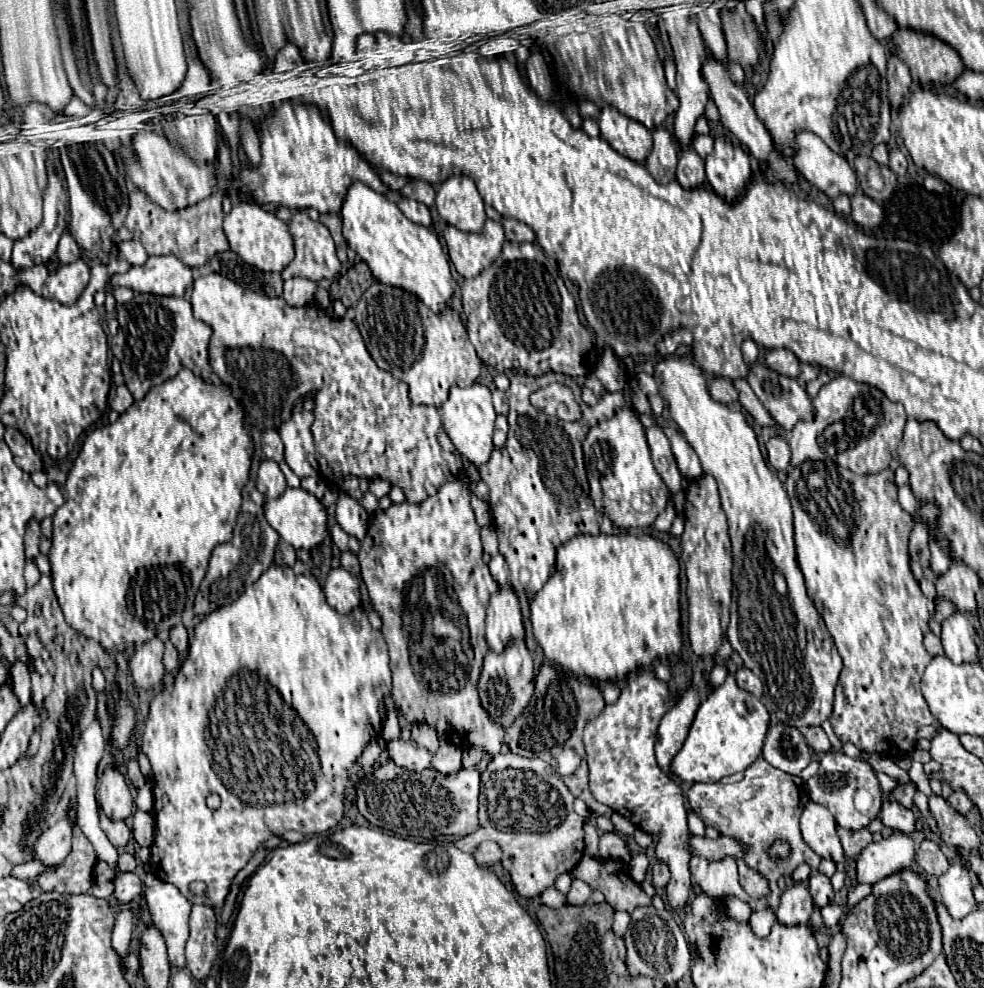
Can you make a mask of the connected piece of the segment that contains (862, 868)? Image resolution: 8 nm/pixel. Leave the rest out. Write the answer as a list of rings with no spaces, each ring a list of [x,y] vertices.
[[[893,832],[881,842],[871,842],[861,850],[859,858],[855,860],[857,882],[875,884],[893,872],[911,868],[913,858],[915,846],[911,836],[903,832]]]

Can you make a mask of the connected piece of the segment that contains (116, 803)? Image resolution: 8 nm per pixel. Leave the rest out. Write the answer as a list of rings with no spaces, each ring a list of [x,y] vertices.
[[[113,764],[105,766],[105,772],[99,778],[97,802],[113,820],[125,820],[133,814],[133,798],[127,780]]]

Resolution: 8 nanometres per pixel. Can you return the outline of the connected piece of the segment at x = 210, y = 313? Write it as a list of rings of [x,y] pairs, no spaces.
[[[215,272],[193,280],[189,302],[195,318],[213,328],[209,342],[209,364],[213,372],[221,382],[231,386],[233,396],[243,404],[247,418],[257,426],[279,428],[281,422],[289,418],[295,402],[299,402],[299,398],[303,398],[309,390],[317,390],[315,422],[311,432],[317,454],[327,462],[331,484],[337,484],[345,474],[373,480],[375,470],[385,470],[381,478],[389,480],[393,486],[401,486],[407,502],[421,504],[427,496],[433,496],[441,484],[463,476],[461,458],[443,450],[439,444],[437,434],[441,430],[441,416],[437,408],[411,404],[407,386],[389,372],[377,368],[355,322],[331,318],[315,306],[289,308],[283,298],[267,298],[263,294],[243,290],[233,280]]]

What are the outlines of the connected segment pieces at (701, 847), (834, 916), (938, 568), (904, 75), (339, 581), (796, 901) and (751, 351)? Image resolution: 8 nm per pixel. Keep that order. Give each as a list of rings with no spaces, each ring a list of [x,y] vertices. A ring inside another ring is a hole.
[[[689,834],[689,848],[691,854],[707,860],[721,860],[725,856],[733,856],[739,864],[743,862],[743,846],[727,836],[717,836],[715,840],[711,840],[707,836]]]
[[[827,904],[827,906],[823,906],[823,908],[821,908],[821,916],[823,916],[825,926],[835,928],[835,926],[839,926],[839,922],[841,922],[843,910],[841,910],[837,904]]]
[[[931,538],[931,568],[933,568],[933,572],[941,576],[949,570],[951,564],[953,564],[953,558],[949,556],[947,542]]]
[[[889,56],[889,70],[887,70],[887,82],[889,82],[889,98],[891,98],[891,110],[899,110],[899,102],[903,102],[905,94],[911,86],[909,68],[899,60],[897,56]]]
[[[337,568],[327,574],[323,592],[325,592],[329,606],[335,608],[339,614],[347,614],[361,604],[359,582],[345,568]]]
[[[797,882],[793,888],[785,890],[781,896],[781,904],[777,910],[777,922],[785,926],[807,924],[813,912],[813,900],[805,884]]]
[[[747,338],[745,342],[743,342],[743,358],[745,358],[745,362],[751,366],[755,360],[757,360],[757,354],[759,354],[759,348],[757,348],[757,344],[755,342],[751,342],[751,338]]]

